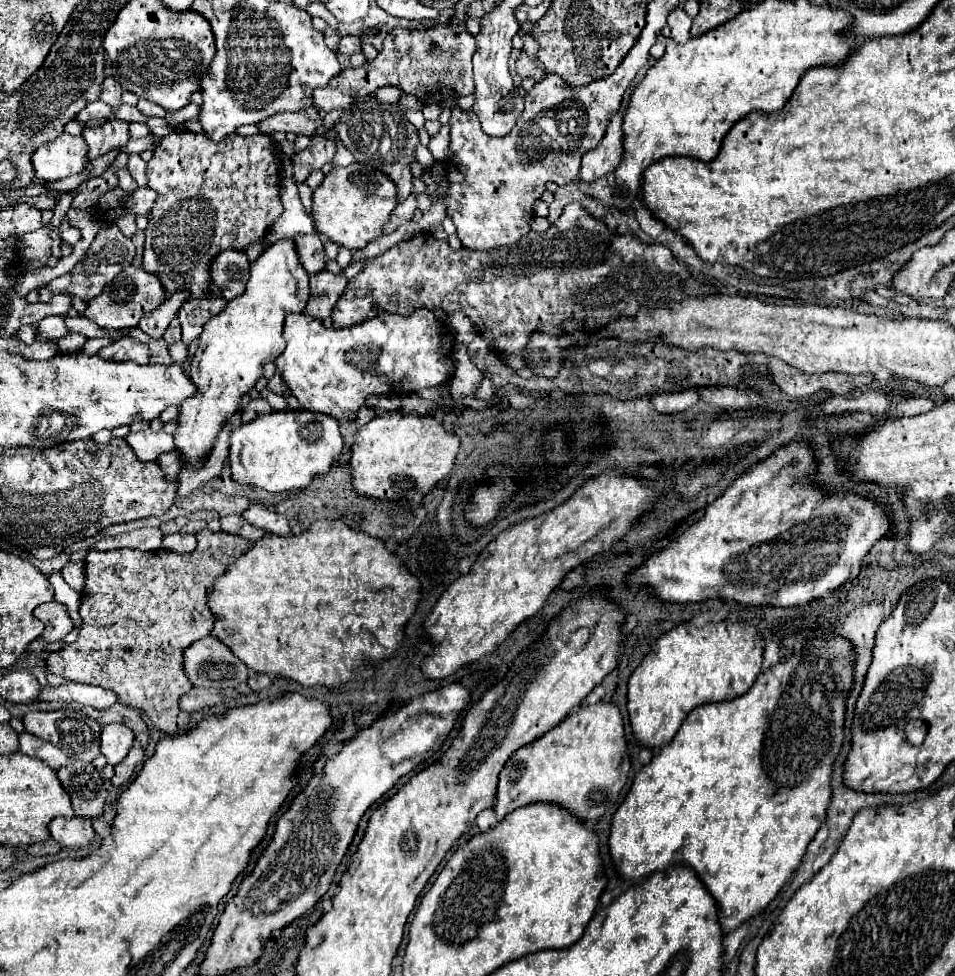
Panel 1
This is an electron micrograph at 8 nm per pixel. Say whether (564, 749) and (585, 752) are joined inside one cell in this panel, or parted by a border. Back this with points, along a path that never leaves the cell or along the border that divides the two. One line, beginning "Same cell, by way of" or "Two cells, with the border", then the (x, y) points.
Same cell, by way of (574, 751)

